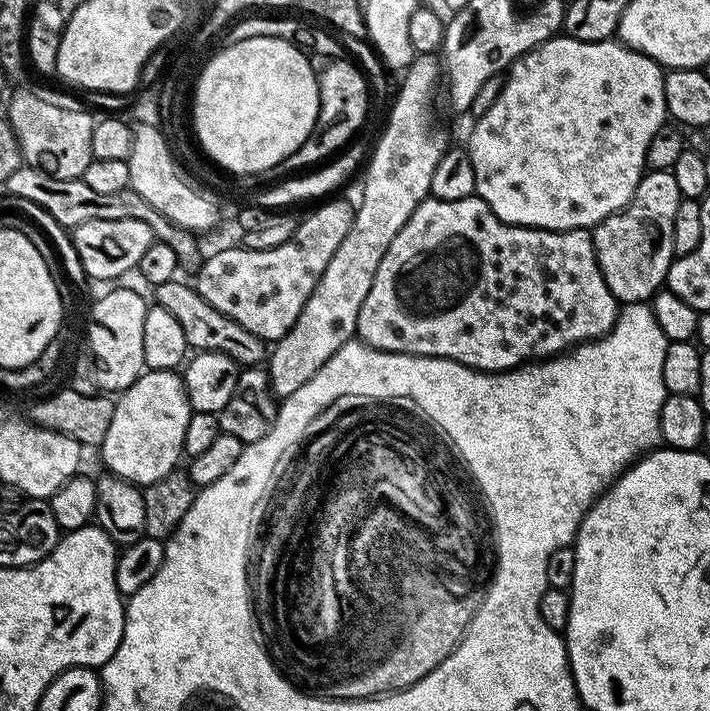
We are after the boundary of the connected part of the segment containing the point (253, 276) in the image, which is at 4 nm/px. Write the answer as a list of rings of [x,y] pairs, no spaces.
[[[329,199],[321,203],[305,220],[296,225],[294,234],[274,250],[250,250],[243,246],[216,252],[200,268],[194,287],[214,310],[222,310],[226,318],[234,318],[238,326],[246,326],[250,334],[265,342],[275,342],[288,333],[302,314],[302,306],[310,298],[314,286],[322,278],[334,250],[342,246],[342,238],[350,234],[353,205],[344,200]]]

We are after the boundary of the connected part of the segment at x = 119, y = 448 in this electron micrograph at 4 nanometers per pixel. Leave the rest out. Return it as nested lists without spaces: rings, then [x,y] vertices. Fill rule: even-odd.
[[[145,370],[125,392],[115,397],[114,418],[110,418],[110,427],[106,429],[106,438],[98,446],[98,452],[104,459],[109,473],[131,484],[147,486],[166,478],[177,471],[179,460],[184,456],[184,439],[186,426],[192,417],[192,403],[188,401],[188,391],[184,385],[183,375],[179,371]]]

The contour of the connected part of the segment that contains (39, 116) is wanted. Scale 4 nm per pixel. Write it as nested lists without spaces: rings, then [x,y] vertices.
[[[20,88],[8,100],[6,119],[20,143],[23,163],[54,178],[79,180],[92,161],[90,134],[94,116],[72,96],[48,88]]]

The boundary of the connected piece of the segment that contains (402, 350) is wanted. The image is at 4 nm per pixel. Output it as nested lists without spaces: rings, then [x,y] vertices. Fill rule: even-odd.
[[[477,195],[462,198],[458,202],[429,198],[416,207],[414,214],[410,214],[406,226],[398,230],[398,238],[390,242],[382,262],[378,265],[378,274],[374,274],[370,294],[366,294],[366,302],[362,302],[362,310],[358,310],[356,336],[362,343],[383,352],[453,360],[476,368],[480,372],[508,372],[512,368],[520,367],[521,364],[561,355],[575,349],[578,344],[585,344],[587,340],[600,339],[614,326],[617,311],[618,302],[614,294],[610,294],[610,286],[606,286],[606,278],[602,278],[602,270],[598,266],[592,233],[589,229],[575,228],[555,232],[545,228],[523,228],[517,224],[507,224],[498,219],[494,210],[490,210],[488,203]]]

